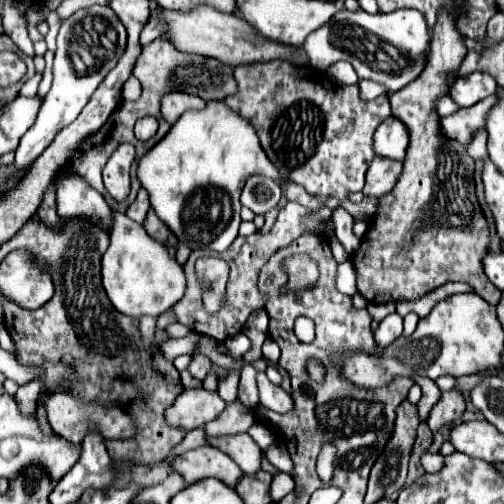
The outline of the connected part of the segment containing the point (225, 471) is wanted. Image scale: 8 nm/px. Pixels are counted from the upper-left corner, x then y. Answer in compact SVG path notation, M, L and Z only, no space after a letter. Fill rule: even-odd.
M211 445L191 449L175 457L173 471L177 471L187 483L195 483L205 477L215 477L231 487L235 487L239 475L243 475L229 455L223 455L223 451Z

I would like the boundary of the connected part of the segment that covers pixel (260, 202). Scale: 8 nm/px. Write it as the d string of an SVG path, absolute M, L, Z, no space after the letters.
M249 177L241 193L241 203L249 207L255 215L265 215L273 207L277 207L279 197L281 197L279 183L267 177Z

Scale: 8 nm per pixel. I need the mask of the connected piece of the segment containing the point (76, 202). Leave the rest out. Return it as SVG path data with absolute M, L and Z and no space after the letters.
M59 173L55 177L55 197L59 217L89 217L111 229L111 207L105 203L103 195L95 191L85 179Z

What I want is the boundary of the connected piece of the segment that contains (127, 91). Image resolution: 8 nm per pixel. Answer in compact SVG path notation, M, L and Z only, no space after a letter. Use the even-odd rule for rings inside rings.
M131 75L131 79L127 79L127 83L123 85L123 99L137 99L141 95L141 83Z

